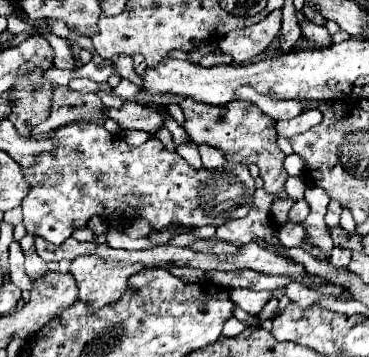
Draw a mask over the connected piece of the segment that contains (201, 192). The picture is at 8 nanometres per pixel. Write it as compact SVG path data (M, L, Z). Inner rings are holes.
M74 123L52 133L54 153L42 153L38 165L24 169L24 177L30 185L28 195L22 201L26 231L38 235L52 245L62 245L74 229L84 227L92 215L102 219L146 219L152 229L164 229L170 223L178 225L222 225L228 219L244 217L254 199L254 179L246 165L226 163L224 169L192 169L182 161L176 151L168 151L156 137L150 137L140 147L130 147L122 137L108 137L108 131L96 123Z

